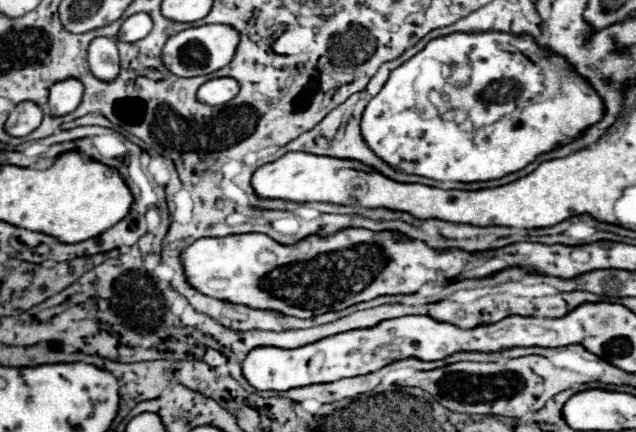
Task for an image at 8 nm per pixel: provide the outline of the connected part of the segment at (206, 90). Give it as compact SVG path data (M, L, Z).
M215 77L199 87L197 97L207 105L223 105L231 101L237 93L239 93L239 83L233 77Z

